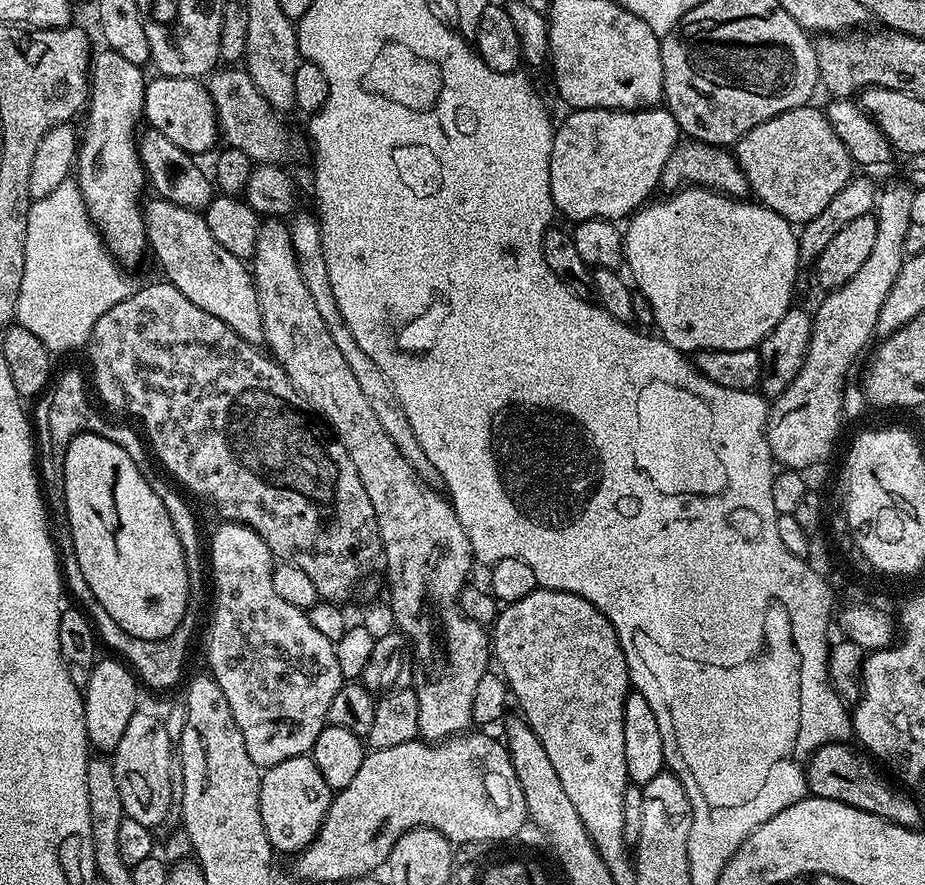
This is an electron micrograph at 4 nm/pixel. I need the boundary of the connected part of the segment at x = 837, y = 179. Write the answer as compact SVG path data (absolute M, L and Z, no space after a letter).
M812 107L786 110L754 126L734 145L734 155L746 174L751 195L793 226L818 218L830 198L854 176L854 165L846 146L842 146L842 138L834 134L827 115Z

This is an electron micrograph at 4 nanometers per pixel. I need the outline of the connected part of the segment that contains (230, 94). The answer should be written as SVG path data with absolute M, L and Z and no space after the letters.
M224 66L213 71L207 77L206 87L214 102L216 121L220 124L220 136L227 147L242 150L242 154L249 156L256 164L276 164L282 161L280 159L288 152L288 132L280 121L281 113L273 108L266 97L259 92L258 86L254 84L243 67Z

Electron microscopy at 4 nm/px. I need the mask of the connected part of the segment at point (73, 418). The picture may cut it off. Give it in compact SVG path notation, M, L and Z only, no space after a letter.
M70 368L61 375L60 373L57 375L53 388L51 389L51 392L53 392L52 394L49 393L48 396L50 410L48 410L47 428L50 432L53 445L58 448L64 448L67 447L67 444L69 444L69 442L78 434L94 432L102 437L109 438L110 442L115 442L118 446L122 446L122 448L130 454L130 458L134 458L134 464L146 478L146 482L152 484L154 494L158 494L158 498L162 498L162 506L166 506L166 514L170 514L170 522L174 522L174 534L178 534L178 542L182 542L184 557L190 562L195 561L196 551L200 548L200 536L196 533L196 520L192 517L191 506L175 492L177 489L158 471L157 465L153 463L149 449L146 447L141 433L139 431L136 433L134 429L124 424L107 422L107 420L92 406L88 398L86 386L88 387L85 375L83 378L81 372L74 368Z

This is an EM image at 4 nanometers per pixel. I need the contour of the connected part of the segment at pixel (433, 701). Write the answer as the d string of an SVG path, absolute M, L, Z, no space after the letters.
M268 218L261 223L250 271L256 283L258 306L262 310L263 343L268 344L267 351L288 375L289 382L300 391L313 413L317 417L324 416L323 423L339 440L346 454L350 454L350 462L354 462L354 470L358 470L358 478L362 478L362 490L366 490L366 498L370 498L370 506L374 506L376 536L378 544L384 547L384 568L388 571L386 600L394 610L397 629L410 645L410 686L418 698L420 736L428 742L439 742L449 736L467 733L472 724L474 689L482 674L490 668L489 633L485 625L467 616L458 603L461 592L469 583L468 571L474 565L470 538L466 538L466 530L462 530L451 500L443 491L430 487L416 473L414 466L402 458L402 450L394 446L390 434L382 430L374 409L367 404L354 373L350 371L350 365L346 358L342 358L338 346L334 346L334 338L330 338L330 330L326 322L322 322L318 306L314 306L314 294L310 294L306 282L302 282L298 258L294 258L294 242L290 242L290 230L283 219Z

